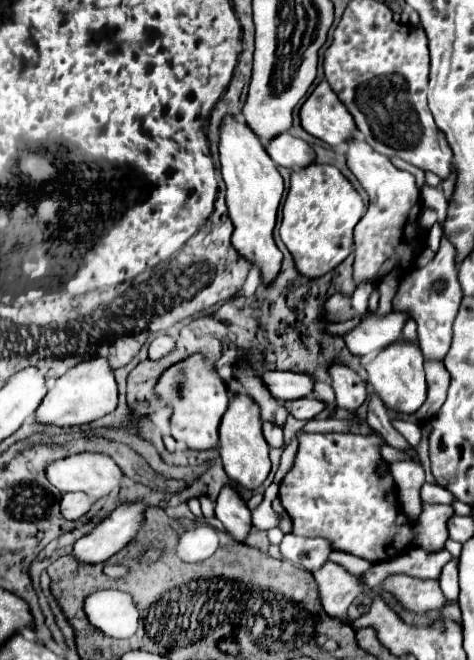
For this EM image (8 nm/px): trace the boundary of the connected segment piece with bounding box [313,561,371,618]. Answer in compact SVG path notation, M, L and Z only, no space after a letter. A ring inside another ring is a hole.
M327 561L319 571L313 573L323 610L333 618L347 618L349 601L353 601L359 593L369 593L369 589L359 585L359 579L347 573L341 565Z

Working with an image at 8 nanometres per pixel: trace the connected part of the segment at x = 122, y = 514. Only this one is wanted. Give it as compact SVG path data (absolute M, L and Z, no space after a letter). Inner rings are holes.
M135 503L115 509L113 515L103 523L99 523L95 531L91 531L89 535L81 537L75 543L73 553L77 561L95 565L121 551L137 535L141 527L143 511L145 507Z

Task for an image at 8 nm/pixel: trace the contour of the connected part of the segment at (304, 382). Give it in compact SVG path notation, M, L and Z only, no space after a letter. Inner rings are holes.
M265 371L261 373L261 379L267 385L271 397L279 401L301 399L313 391L315 383L309 375L299 375L291 371Z

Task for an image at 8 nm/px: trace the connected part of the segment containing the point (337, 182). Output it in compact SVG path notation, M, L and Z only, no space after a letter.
M309 165L291 173L291 187L283 205L279 237L305 277L321 277L343 263L353 249L353 229L365 215L365 205L347 177L333 165Z

